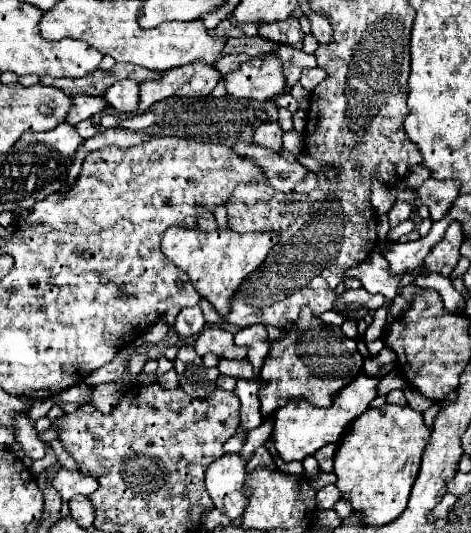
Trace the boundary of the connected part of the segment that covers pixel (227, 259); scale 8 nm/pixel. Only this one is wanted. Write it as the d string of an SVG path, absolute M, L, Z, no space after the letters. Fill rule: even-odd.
M172 226L162 238L162 252L180 270L188 272L200 296L206 298L224 318L224 312L228 312L228 300L232 292L236 292L236 288L244 282L244 276L250 276L264 262L270 248L278 244L278 238L280 236L276 232L238 234L232 228L224 230L216 228L212 232L204 232L198 226L196 228Z

